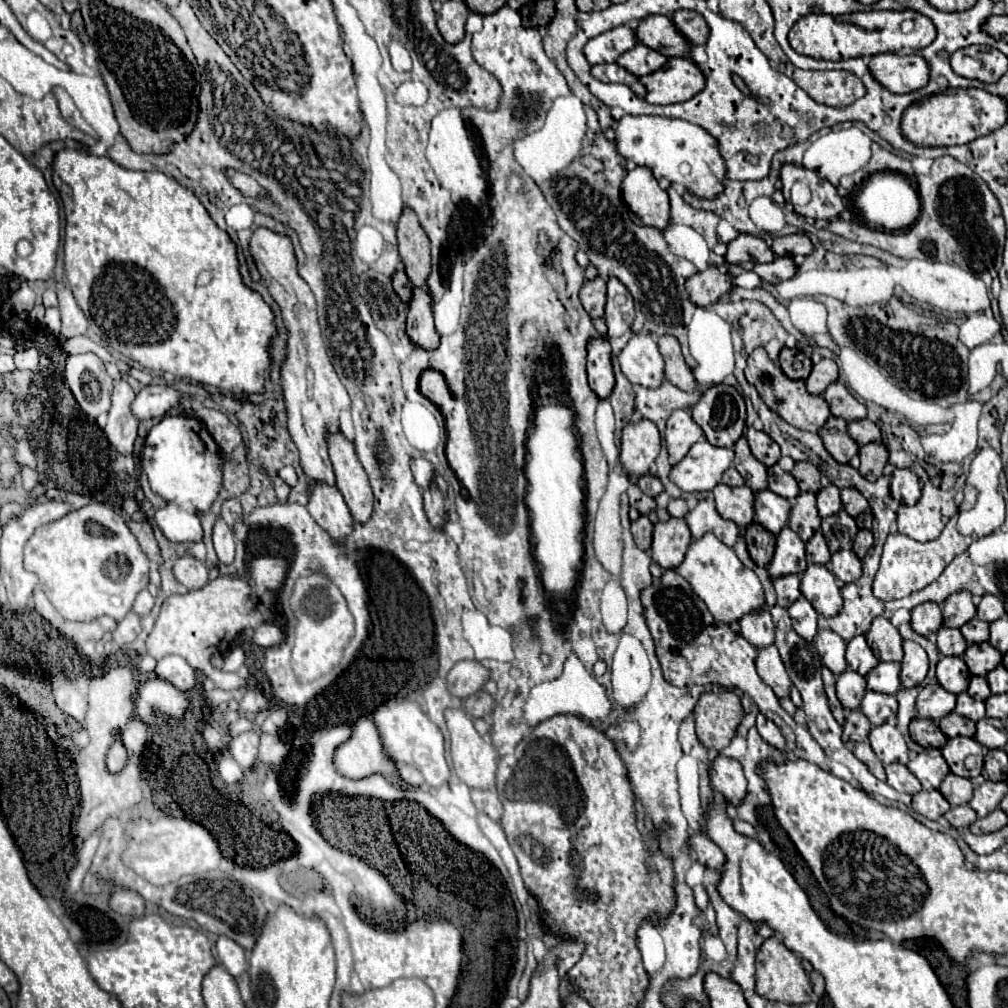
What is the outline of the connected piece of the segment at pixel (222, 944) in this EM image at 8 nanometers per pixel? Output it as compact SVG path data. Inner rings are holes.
M224 935L218 937L216 949L218 949L218 959L224 965L224 969L234 979L238 979L246 971L246 953L244 953L244 949L238 943L234 943L232 939L224 937Z

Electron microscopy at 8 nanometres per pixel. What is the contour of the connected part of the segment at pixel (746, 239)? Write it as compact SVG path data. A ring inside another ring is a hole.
M742 233L742 235L738 235L734 241L728 243L728 251L726 251L724 259L726 259L728 263L744 263L744 261L770 263L770 261L774 259L774 253L772 253L772 249L764 243L762 237Z

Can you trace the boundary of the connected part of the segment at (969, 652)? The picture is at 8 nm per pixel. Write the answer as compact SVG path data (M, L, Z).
M978 643L978 645L970 645L964 651L964 663L968 665L972 675L986 675L990 673L994 667L998 667L1002 663L1002 653L998 649L994 649L990 643Z

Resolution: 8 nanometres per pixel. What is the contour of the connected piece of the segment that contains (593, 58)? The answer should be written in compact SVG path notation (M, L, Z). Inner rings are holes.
M622 25L592 37L582 51L590 65L598 65L598 63L614 63L624 51L632 49L634 45L636 45L634 29Z

